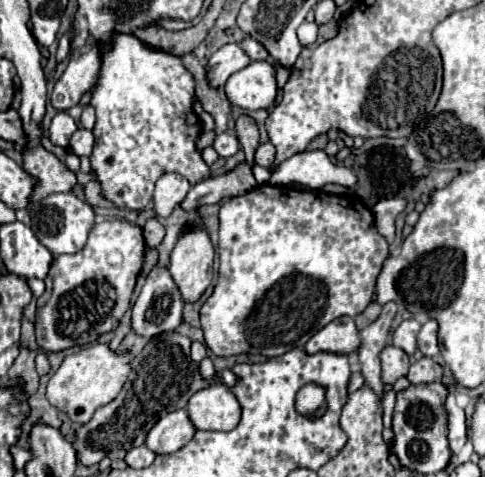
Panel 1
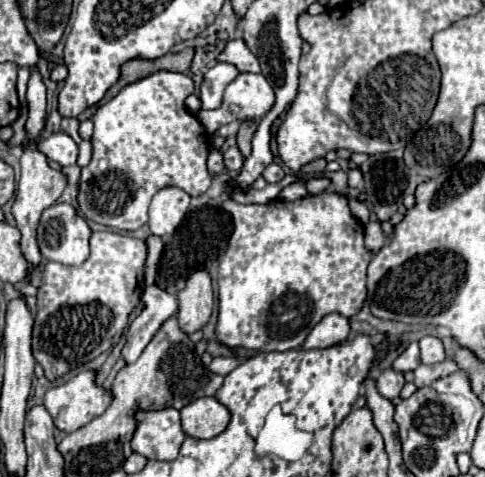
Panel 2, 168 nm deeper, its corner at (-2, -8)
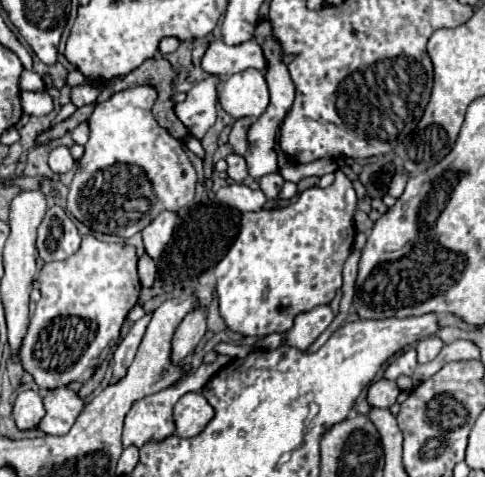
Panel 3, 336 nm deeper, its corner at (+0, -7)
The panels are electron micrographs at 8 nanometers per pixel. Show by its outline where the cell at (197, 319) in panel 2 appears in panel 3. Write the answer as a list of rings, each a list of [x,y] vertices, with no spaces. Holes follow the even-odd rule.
[[[194,309],[192,313],[188,313],[182,323],[178,325],[174,339],[172,339],[172,363],[180,363],[182,359],[186,359],[196,345],[200,343],[200,339],[206,333],[206,317],[202,313],[202,309]]]

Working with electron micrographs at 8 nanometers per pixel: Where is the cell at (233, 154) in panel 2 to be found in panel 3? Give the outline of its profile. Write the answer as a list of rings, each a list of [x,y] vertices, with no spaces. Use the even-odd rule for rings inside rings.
[[[232,153],[232,155],[226,157],[226,163],[228,163],[228,171],[226,171],[226,173],[228,173],[230,179],[234,179],[236,183],[240,183],[240,181],[246,179],[246,175],[248,175],[248,167],[246,167],[244,157]]]

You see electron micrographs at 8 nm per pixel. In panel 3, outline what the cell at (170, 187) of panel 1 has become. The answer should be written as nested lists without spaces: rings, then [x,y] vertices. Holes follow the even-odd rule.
[[[164,211],[162,215],[158,215],[158,219],[154,219],[144,231],[142,231],[142,239],[144,239],[144,249],[146,253],[156,261],[164,247],[168,245],[172,233],[174,233],[174,225],[176,225],[176,213],[172,211]]]

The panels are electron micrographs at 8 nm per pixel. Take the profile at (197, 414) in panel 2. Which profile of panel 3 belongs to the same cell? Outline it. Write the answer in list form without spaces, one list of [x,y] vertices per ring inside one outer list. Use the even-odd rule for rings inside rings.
[[[186,393],[174,405],[174,427],[176,435],[190,439],[204,431],[206,423],[214,417],[214,409],[206,403],[200,393]]]

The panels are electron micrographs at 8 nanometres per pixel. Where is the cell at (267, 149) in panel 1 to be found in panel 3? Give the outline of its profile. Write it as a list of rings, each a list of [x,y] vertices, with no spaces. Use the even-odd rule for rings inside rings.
[[[270,173],[270,175],[264,175],[258,183],[260,183],[262,193],[264,193],[268,199],[276,199],[278,193],[280,193],[280,187],[282,187],[282,183],[284,183],[284,179],[282,179],[278,173]]]

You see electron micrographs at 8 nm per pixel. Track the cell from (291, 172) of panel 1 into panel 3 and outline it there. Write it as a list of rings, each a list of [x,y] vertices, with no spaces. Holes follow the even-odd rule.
[[[230,183],[216,193],[216,201],[240,211],[260,211],[266,203],[266,195],[260,189],[252,191],[244,183]]]

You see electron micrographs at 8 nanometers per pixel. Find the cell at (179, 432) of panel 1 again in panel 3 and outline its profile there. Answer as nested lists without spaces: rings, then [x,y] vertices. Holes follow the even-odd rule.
[[[220,355],[214,363],[210,363],[210,365],[200,365],[192,377],[188,377],[188,379],[184,379],[184,381],[178,381],[174,387],[168,387],[168,389],[164,389],[164,391],[158,391],[158,393],[154,393],[154,395],[148,395],[148,397],[136,401],[136,403],[132,405],[132,409],[128,411],[126,419],[124,419],[122,445],[124,445],[124,447],[130,447],[130,445],[142,447],[142,445],[148,443],[148,441],[166,439],[168,435],[172,435],[172,433],[174,433],[174,421],[172,421],[172,407],[174,407],[174,403],[176,403],[182,395],[186,395],[186,393],[190,393],[190,391],[198,391],[198,389],[200,389],[218,369],[222,369],[228,361],[230,361],[228,355]]]

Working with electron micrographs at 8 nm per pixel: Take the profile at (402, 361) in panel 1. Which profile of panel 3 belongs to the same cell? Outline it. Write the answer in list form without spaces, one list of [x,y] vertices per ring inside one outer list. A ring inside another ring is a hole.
[[[380,379],[380,381],[374,381],[368,387],[368,403],[370,403],[370,407],[390,409],[396,403],[398,393],[400,393],[400,389],[398,389],[398,385],[394,381]]]

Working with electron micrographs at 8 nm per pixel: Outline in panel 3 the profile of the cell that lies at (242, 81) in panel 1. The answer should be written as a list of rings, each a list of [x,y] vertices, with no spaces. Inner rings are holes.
[[[246,69],[226,79],[218,97],[222,109],[234,119],[260,117],[268,107],[268,85],[264,73],[258,69]]]

